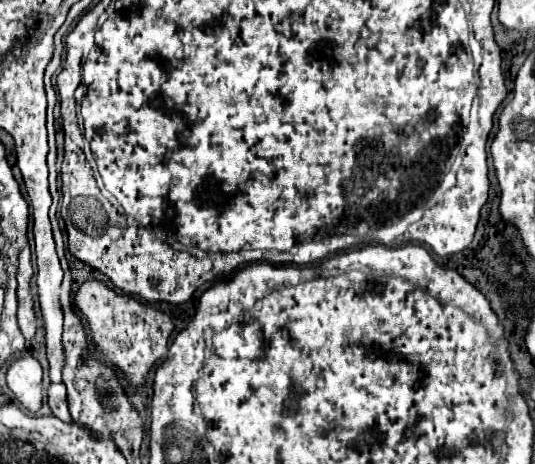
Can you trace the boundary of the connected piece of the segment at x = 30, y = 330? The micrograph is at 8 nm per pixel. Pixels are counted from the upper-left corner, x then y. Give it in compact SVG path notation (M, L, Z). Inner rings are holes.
M24 247L20 253L20 271L18 271L18 323L26 339L32 339L36 335L36 311L30 293L32 275L34 269L30 263L30 247Z

